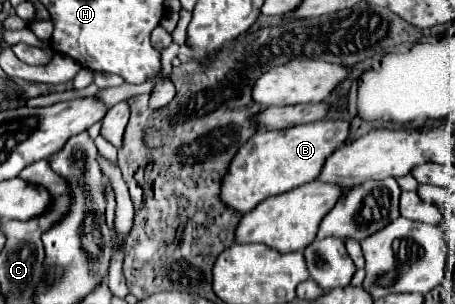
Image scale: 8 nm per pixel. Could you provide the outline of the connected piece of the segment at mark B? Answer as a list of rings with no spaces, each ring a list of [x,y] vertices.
[[[322,120],[290,130],[268,130],[250,138],[230,164],[230,170],[222,182],[222,202],[242,214],[270,196],[284,194],[306,182],[312,182],[322,172],[326,158],[340,148],[350,136],[350,122],[346,120]]]

